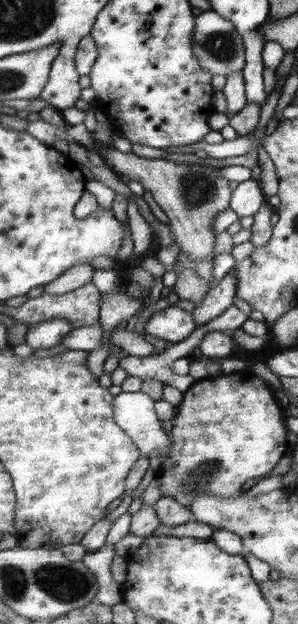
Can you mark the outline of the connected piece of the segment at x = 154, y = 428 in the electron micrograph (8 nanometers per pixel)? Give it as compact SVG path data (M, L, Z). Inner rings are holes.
M121 391L112 406L115 406L115 421L132 437L141 454L149 459L157 452L163 464L171 454L170 435L159 425L154 400L141 391Z

